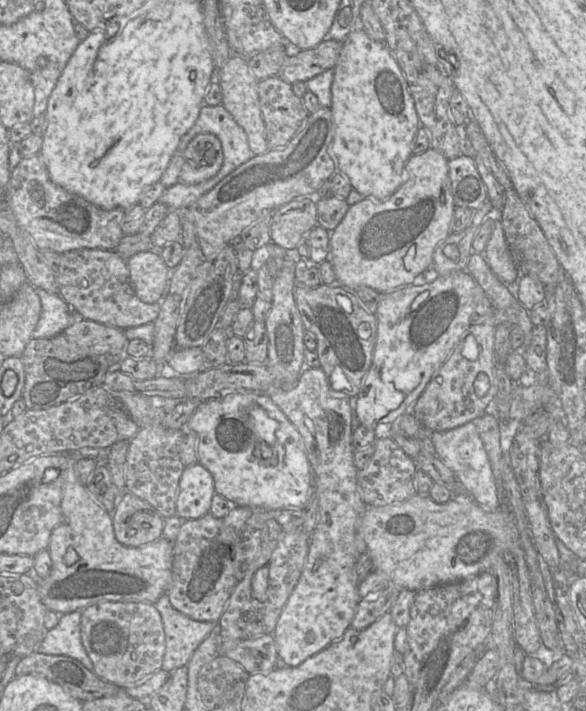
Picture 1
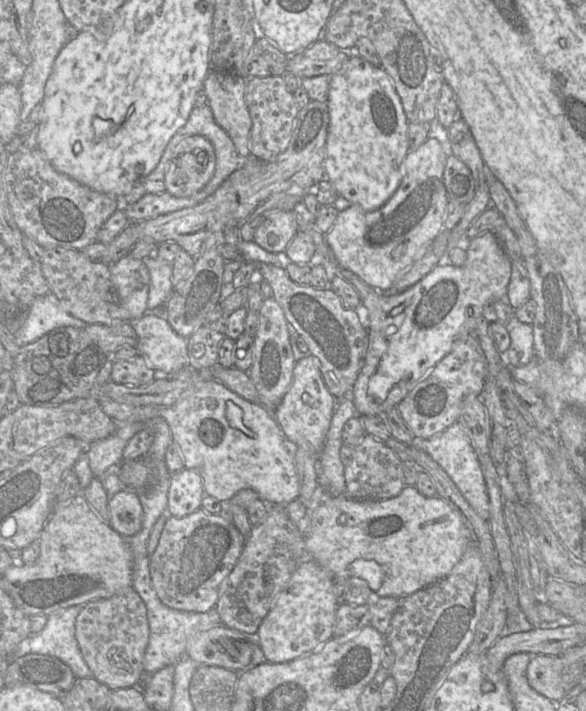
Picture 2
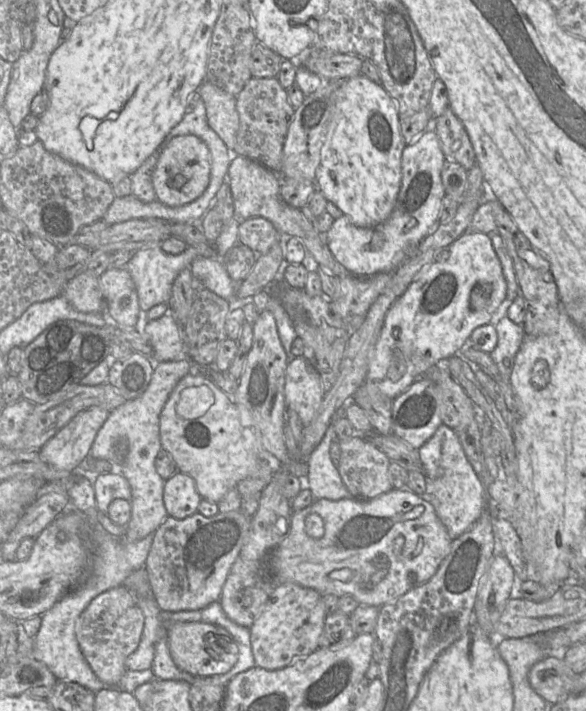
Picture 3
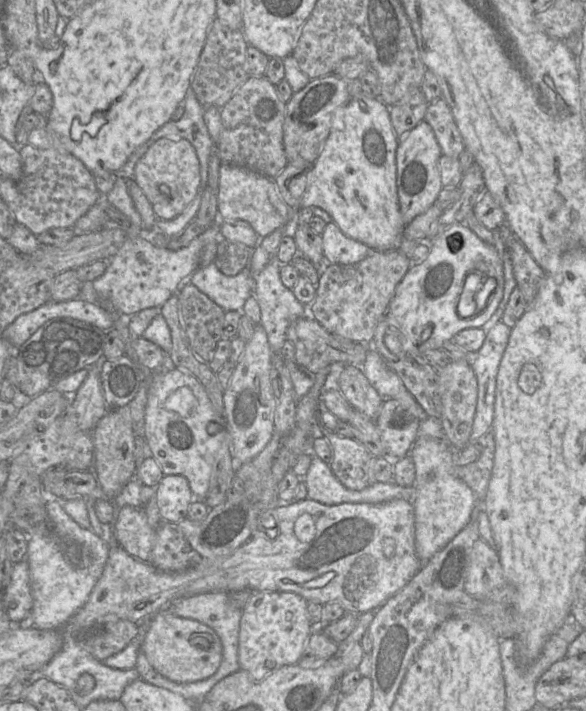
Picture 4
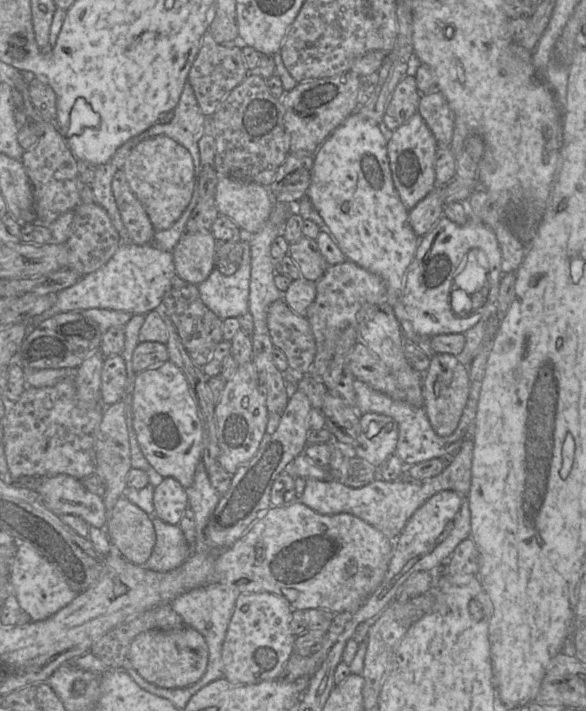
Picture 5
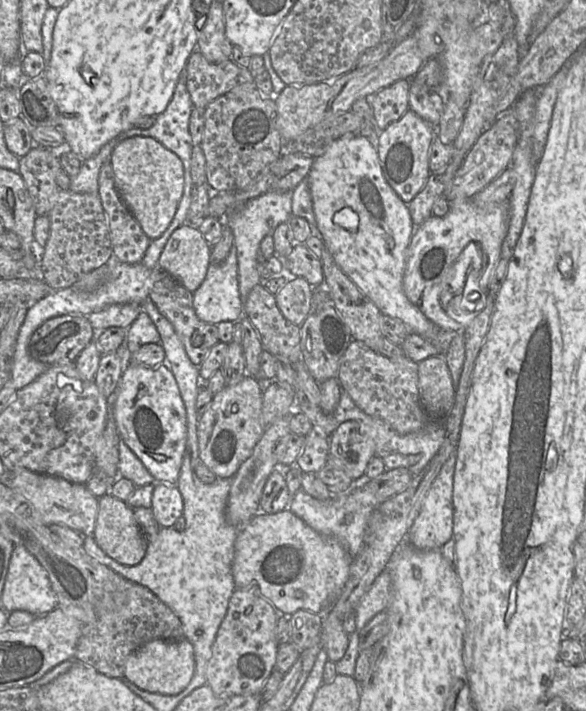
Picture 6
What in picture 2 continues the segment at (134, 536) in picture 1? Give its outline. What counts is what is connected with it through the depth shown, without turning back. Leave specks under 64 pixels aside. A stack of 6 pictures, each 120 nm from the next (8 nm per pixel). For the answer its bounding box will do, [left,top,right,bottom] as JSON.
[109,490,143,538]

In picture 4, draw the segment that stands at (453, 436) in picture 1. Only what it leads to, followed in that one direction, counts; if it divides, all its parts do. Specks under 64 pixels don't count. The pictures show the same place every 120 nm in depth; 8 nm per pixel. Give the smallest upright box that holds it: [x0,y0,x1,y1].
[408,437,477,562]

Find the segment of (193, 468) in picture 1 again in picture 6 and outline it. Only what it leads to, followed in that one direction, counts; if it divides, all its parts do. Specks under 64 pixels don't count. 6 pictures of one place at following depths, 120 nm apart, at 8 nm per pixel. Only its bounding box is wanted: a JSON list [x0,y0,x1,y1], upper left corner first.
[152,481,184,527]

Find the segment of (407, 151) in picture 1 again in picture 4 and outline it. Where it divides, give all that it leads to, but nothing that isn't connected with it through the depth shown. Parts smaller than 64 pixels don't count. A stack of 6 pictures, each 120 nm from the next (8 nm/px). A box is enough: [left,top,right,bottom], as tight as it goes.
[297,93,430,263]

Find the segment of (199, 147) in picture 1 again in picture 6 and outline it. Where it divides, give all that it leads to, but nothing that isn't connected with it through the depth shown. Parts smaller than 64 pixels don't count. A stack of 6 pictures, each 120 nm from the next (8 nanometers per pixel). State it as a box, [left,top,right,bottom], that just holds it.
[110,136,184,240]

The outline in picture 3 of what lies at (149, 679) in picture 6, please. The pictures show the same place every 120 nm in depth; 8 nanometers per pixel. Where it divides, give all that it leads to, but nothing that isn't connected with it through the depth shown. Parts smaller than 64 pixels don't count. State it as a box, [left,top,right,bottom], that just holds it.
[167,623,239,676]

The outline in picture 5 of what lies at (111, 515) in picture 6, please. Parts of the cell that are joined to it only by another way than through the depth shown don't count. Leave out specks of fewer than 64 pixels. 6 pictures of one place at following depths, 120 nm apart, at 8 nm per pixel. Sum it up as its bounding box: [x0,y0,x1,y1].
[106,495,156,565]

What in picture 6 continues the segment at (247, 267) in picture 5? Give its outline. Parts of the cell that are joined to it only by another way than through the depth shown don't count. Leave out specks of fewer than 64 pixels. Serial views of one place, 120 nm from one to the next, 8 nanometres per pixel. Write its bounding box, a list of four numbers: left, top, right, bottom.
[193,245,244,324]

